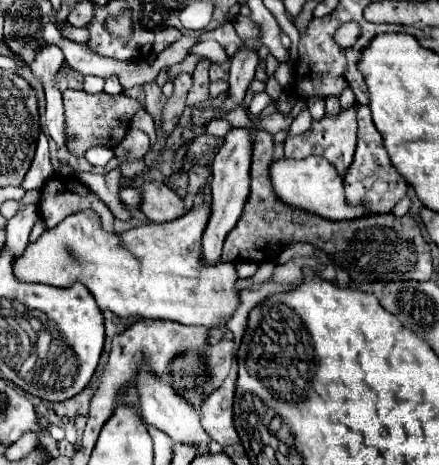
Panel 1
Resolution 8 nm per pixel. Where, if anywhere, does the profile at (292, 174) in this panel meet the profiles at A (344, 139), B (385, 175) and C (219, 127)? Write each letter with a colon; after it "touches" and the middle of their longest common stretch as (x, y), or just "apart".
A: touches (318, 155)
B: touches (347, 201)
C: apart

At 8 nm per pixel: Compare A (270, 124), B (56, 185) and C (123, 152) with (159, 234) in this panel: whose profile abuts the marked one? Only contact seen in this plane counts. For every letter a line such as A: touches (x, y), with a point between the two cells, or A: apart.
A: touches (201, 239)
B: touches (80, 210)
C: apart

